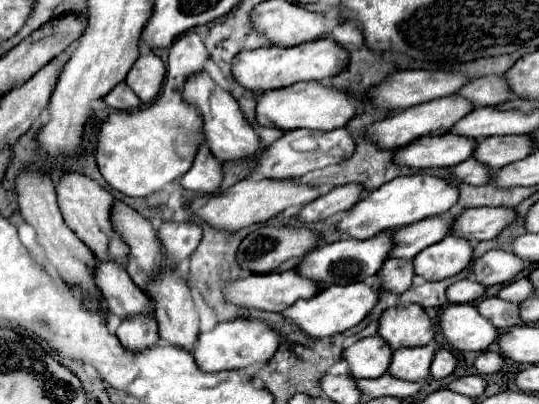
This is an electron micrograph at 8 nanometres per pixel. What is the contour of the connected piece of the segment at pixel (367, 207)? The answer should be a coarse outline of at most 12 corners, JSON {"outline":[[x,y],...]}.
{"outline":[[427,174],[369,192],[335,228],[367,240],[447,214],[457,186]]}

